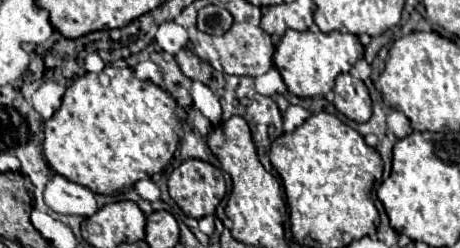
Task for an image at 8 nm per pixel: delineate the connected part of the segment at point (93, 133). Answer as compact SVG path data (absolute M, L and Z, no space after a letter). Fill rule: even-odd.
M105 66L99 74L85 72L67 86L61 108L45 122L43 154L49 166L67 180L87 186L97 194L117 192L123 186L133 186L137 180L162 173L170 163L179 146L175 134L175 126L179 124L175 106L175 100L163 88L139 80L131 68Z

